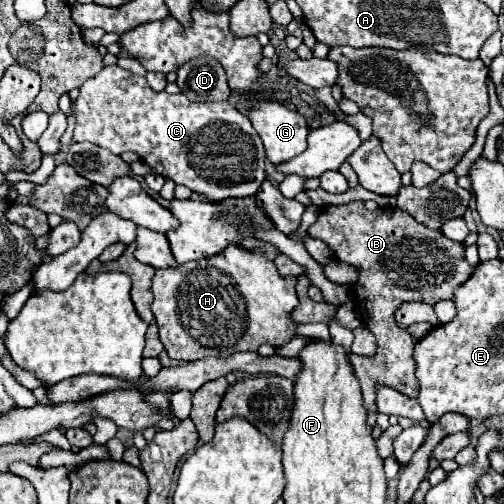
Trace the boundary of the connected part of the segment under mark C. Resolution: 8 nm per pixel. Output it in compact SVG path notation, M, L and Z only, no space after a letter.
M119 65L103 67L101 73L89 77L79 87L79 97L75 101L75 141L89 141L97 147L105 147L115 155L123 151L133 151L151 165L159 175L173 179L177 185L189 187L193 193L203 193L209 199L223 201L229 197L249 197L255 195L261 181L265 181L265 149L263 141L253 129L247 115L243 115L229 101L219 103L193 103L187 101L183 93L169 95L165 91L153 91L145 77L137 77Z

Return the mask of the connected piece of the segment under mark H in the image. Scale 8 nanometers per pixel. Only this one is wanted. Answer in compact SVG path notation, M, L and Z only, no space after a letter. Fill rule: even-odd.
M235 243L213 257L157 269L151 283L155 295L151 309L159 325L159 339L167 355L177 361L195 361L209 355L229 357L237 351L257 351L263 343L281 347L295 335L297 327L289 317L299 305L295 283L297 277L281 277L263 253L251 253ZM195 269L217 269L221 273L191 273Z

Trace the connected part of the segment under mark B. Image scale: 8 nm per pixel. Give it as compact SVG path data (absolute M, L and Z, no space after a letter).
M351 201L347 205L329 205L329 207L321 209L317 221L309 227L309 235L315 237L315 239L321 239L323 243L327 243L335 251L335 257L339 261L345 261L345 263L359 269L359 281L351 287L355 297L357 297L355 305L359 307L361 321L377 337L377 355L373 357L373 361L371 361L371 357L357 357L353 353L349 355L349 359L353 363L353 369L355 369L355 375L357 375L357 379L361 383L365 407L367 409L377 409L375 407L375 389L377 389L377 385L387 385L391 389L401 391L407 397L417 397L419 385L417 385L415 361L413 361L413 349L417 345L417 339L413 339L405 327L397 325L395 311L405 301L421 301L421 303L435 305L437 301L453 299L453 291L459 285L463 285L463 281L469 279L473 275L473 269L475 269L469 263L465 263L463 245L447 239L441 231L431 231L425 225L413 221L413 217L409 217L401 209L383 209L383 207L379 207L375 211L369 211L369 209L365 209L363 201Z

